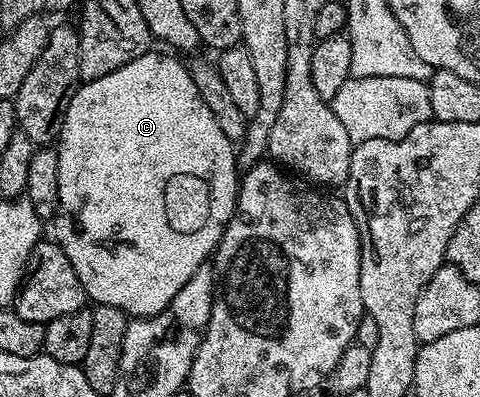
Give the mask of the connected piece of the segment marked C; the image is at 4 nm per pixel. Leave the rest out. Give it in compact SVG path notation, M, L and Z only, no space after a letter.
M165 54L169 55L140 55L135 57L135 61L127 61L127 65L107 73L107 77L82 82L75 97L71 97L71 105L67 105L67 117L55 143L59 157L59 205L55 216L55 241L63 249L63 253L67 253L71 269L79 273L79 281L86 296L94 304L115 305L115 309L125 312L130 317L157 315L167 309L175 293L179 293L179 289L183 289L183 285L191 281L198 269L206 266L205 258L208 255L210 258L216 252L217 242L223 237L225 227L237 209L239 155L235 150L234 140L219 130L219 125L215 122L215 113L211 113L211 109L207 109L207 101L199 97L199 89L195 89L195 81L188 66L184 62L180 63L176 54Z

